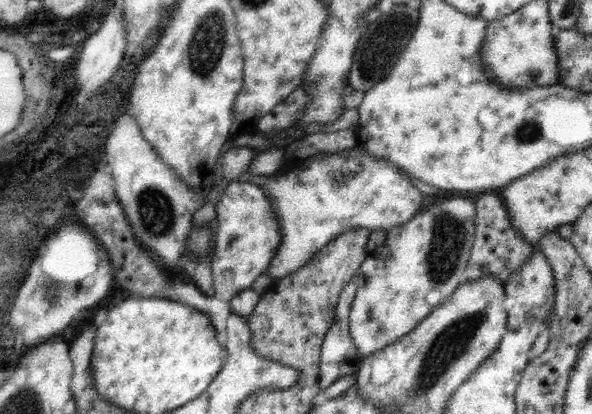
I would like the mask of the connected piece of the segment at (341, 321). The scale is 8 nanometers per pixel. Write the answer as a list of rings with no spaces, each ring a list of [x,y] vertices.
[[[350,280],[341,291],[336,302],[334,323],[327,329],[321,345],[321,360],[319,363],[319,384],[322,390],[327,389],[336,380],[352,380],[357,374],[362,357],[358,357],[356,346],[349,332],[349,313],[357,292],[357,285]]]

